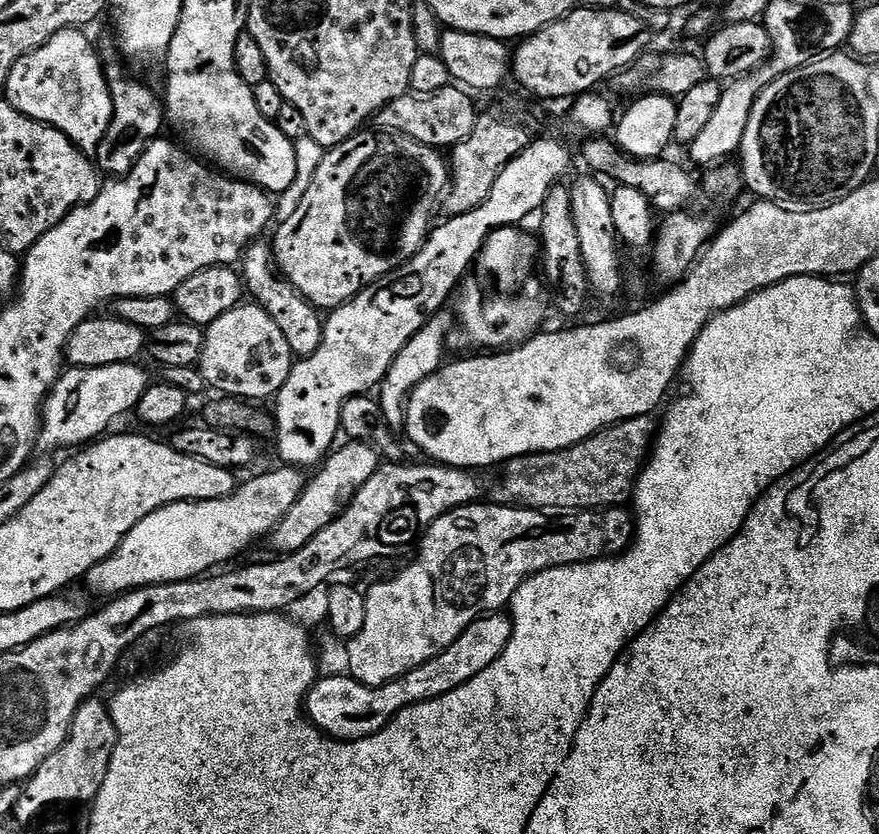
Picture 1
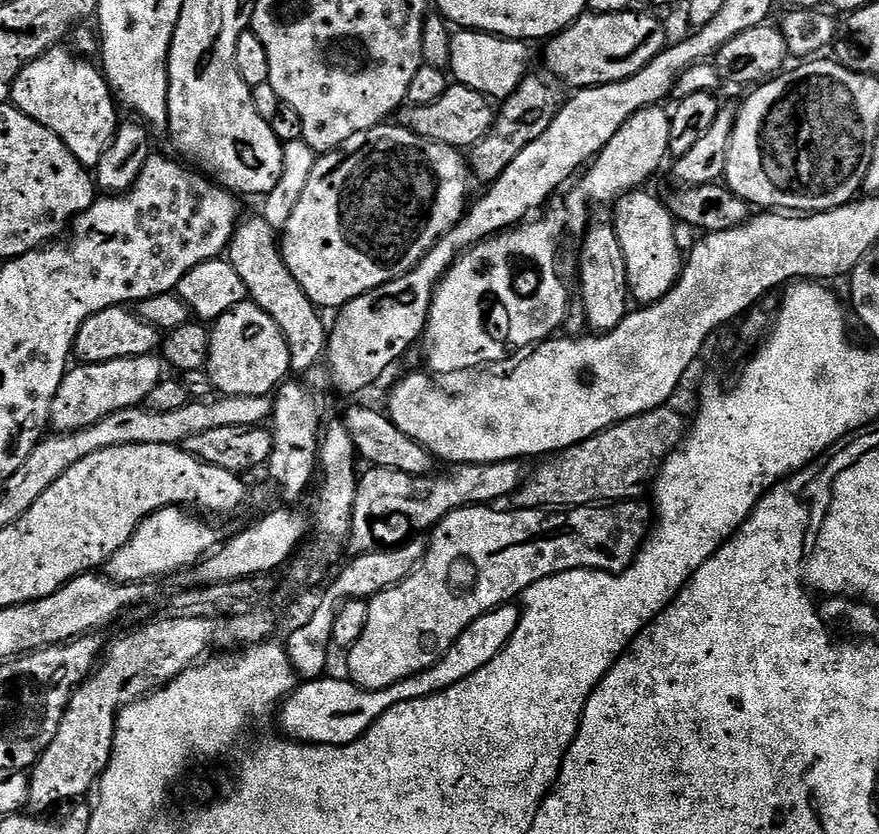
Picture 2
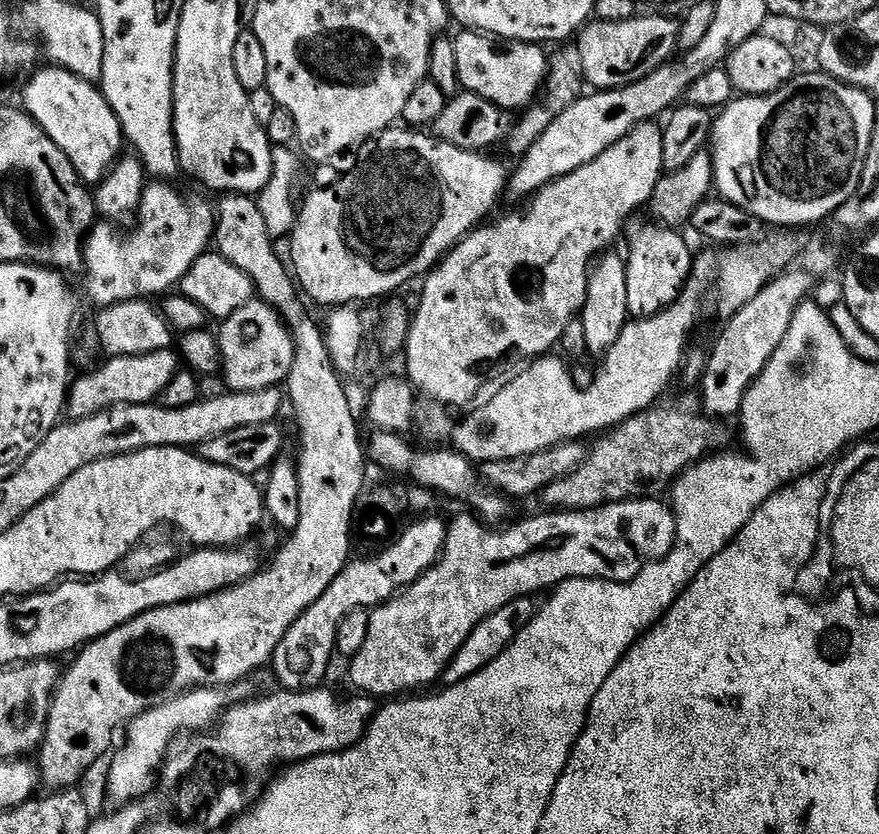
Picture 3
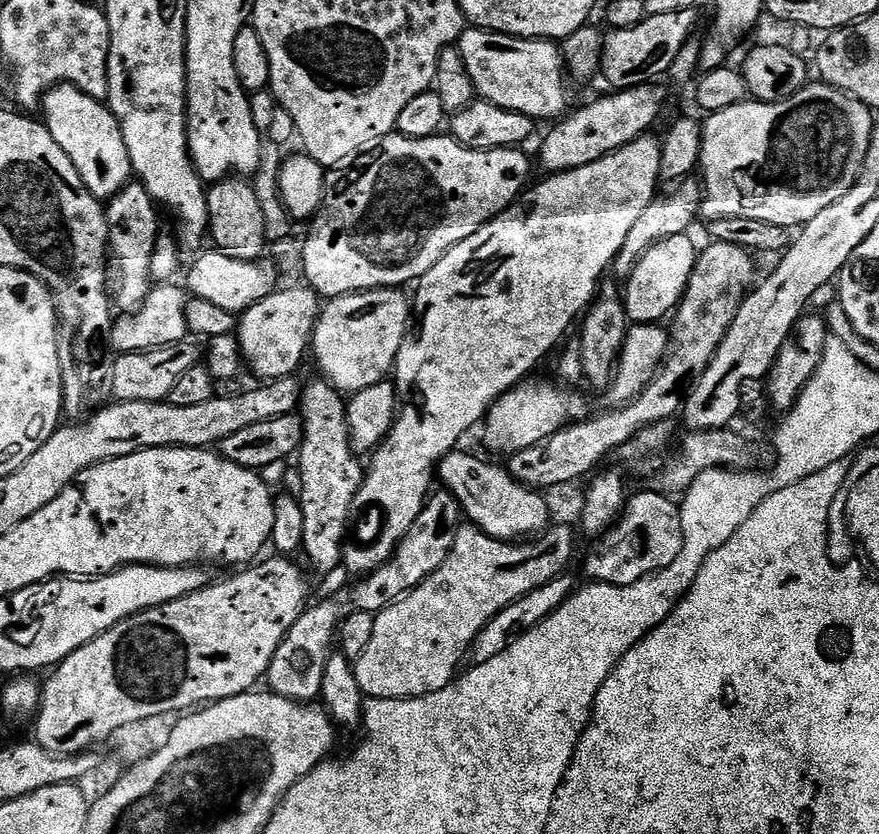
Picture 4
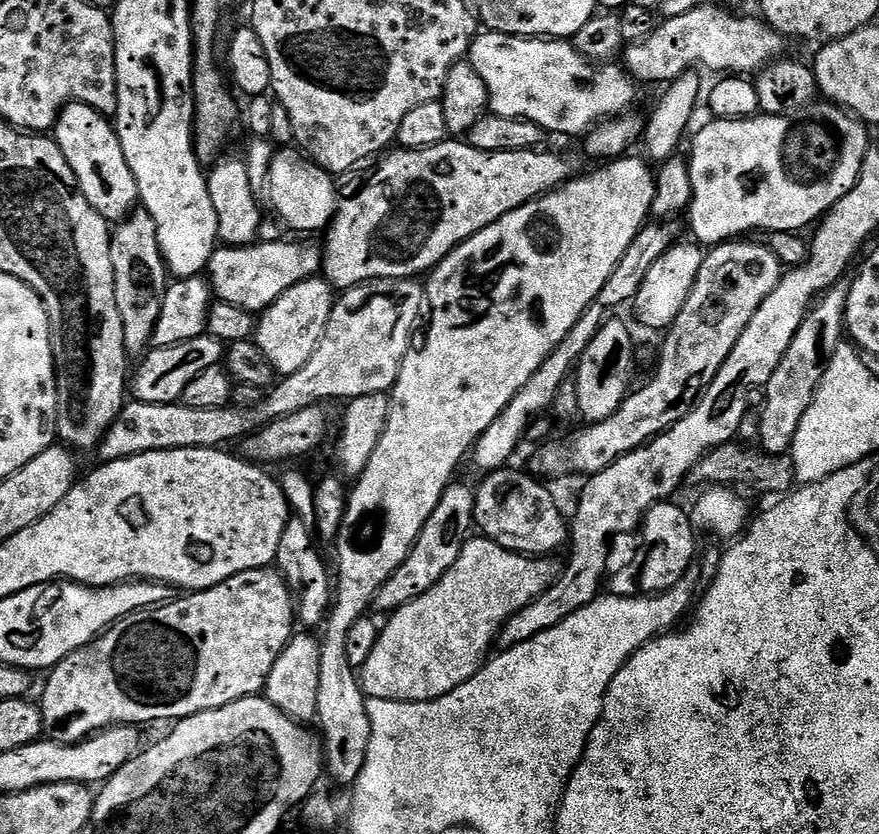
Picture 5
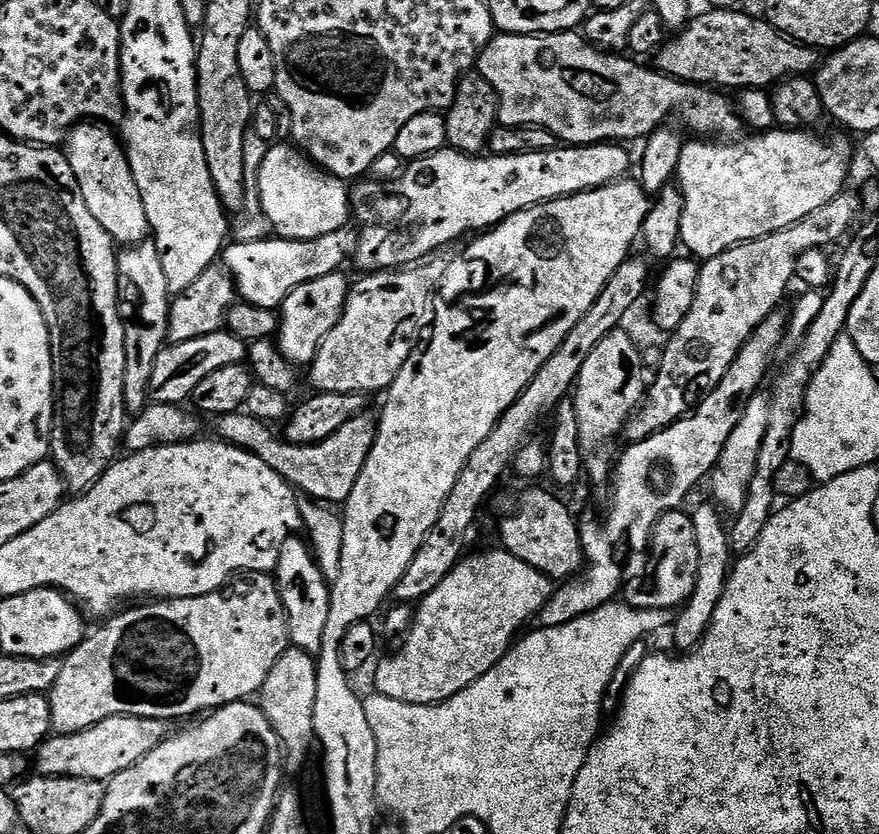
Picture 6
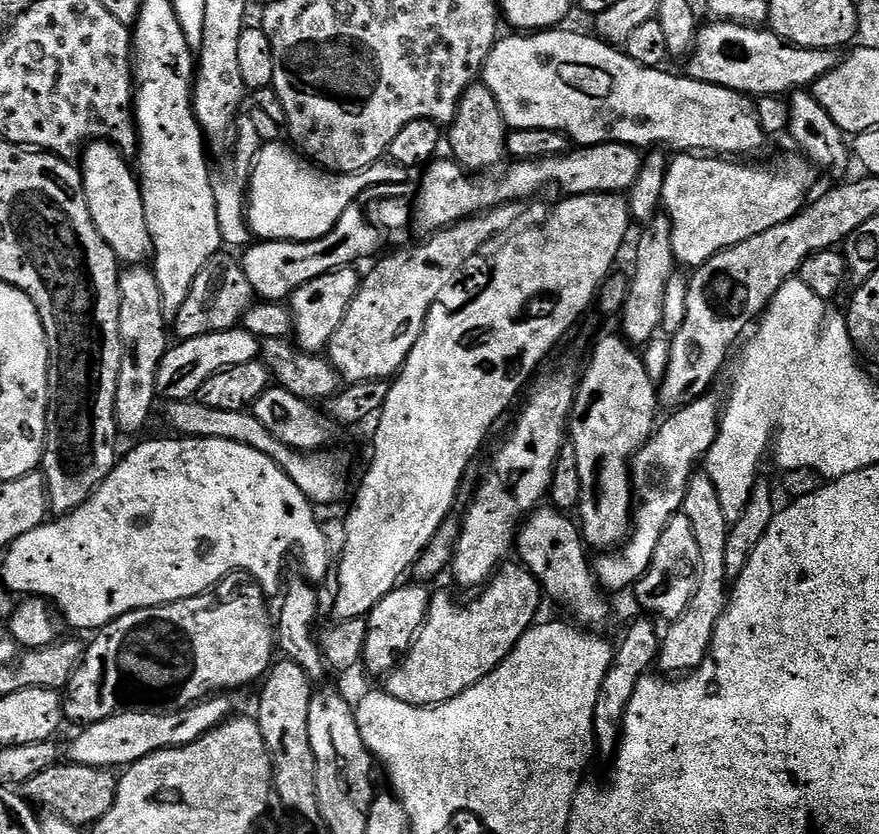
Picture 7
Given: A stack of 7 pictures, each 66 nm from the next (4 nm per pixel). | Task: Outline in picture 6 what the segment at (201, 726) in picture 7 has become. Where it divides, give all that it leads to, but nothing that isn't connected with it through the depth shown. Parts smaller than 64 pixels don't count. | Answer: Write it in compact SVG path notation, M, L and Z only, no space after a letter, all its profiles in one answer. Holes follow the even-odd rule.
M111 716L81 732L49 735L34 752L34 768L41 776L69 776L107 782L122 770L134 766L150 750L157 748L170 735L167 720Z

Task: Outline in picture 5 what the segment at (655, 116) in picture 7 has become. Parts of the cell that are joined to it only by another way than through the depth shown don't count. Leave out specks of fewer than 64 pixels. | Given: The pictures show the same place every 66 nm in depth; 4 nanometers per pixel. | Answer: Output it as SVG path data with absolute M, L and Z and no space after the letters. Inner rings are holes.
M484 30L473 40L466 58L474 70L482 74L482 82L486 82L488 91L488 107L495 115L529 120L548 134L561 132L564 136L579 137L601 120L625 115L631 109L628 107L636 100L637 85L623 67L615 68L615 63L612 62L597 66L587 56L577 52L574 45L564 38L507 36L501 32Z

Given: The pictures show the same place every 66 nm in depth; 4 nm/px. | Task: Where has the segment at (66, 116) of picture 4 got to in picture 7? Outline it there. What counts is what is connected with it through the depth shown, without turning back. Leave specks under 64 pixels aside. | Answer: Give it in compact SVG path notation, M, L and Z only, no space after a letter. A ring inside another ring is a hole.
M107 141L91 143L82 154L84 193L98 234L114 250L124 266L140 266L153 255L152 235L146 226L144 194L137 173L127 164L125 153Z

